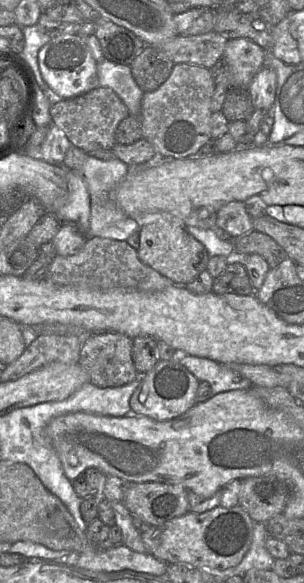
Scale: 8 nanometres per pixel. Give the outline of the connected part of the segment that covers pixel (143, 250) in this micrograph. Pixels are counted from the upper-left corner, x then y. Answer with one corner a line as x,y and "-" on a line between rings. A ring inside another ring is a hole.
156,212
146,217
133,218
140,226
139,259
146,265
171,279
175,285
186,285
207,269
209,254
202,243
188,231
184,221
170,212

